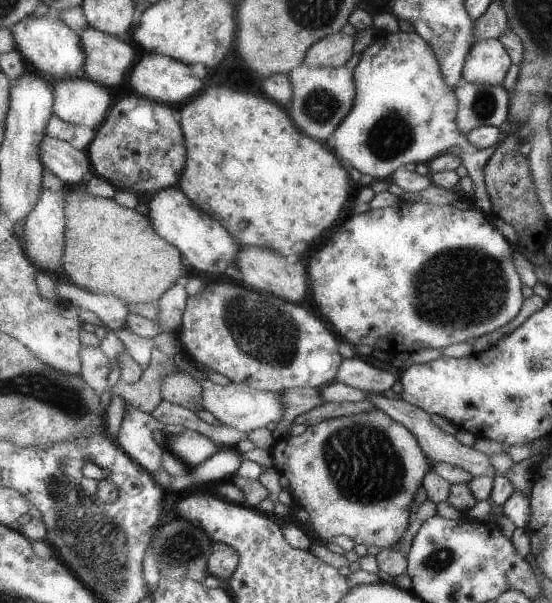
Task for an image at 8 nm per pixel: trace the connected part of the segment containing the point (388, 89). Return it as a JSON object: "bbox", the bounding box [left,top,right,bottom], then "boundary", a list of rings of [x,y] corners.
{"bbox":[332,30,496,214],"boundary":[[[400,30],[391,33],[380,32],[373,44],[370,44],[360,55],[360,61],[354,68],[356,78],[356,101],[346,119],[334,133],[332,150],[349,168],[371,175],[376,179],[391,179],[394,172],[404,164],[429,164],[443,153],[455,151],[463,162],[474,186],[475,200],[472,205],[489,214],[491,202],[486,189],[486,166],[496,148],[480,149],[461,132],[458,127],[458,110],[460,107],[456,90],[447,81],[440,68],[440,60],[431,45],[417,32],[409,33]]]}

